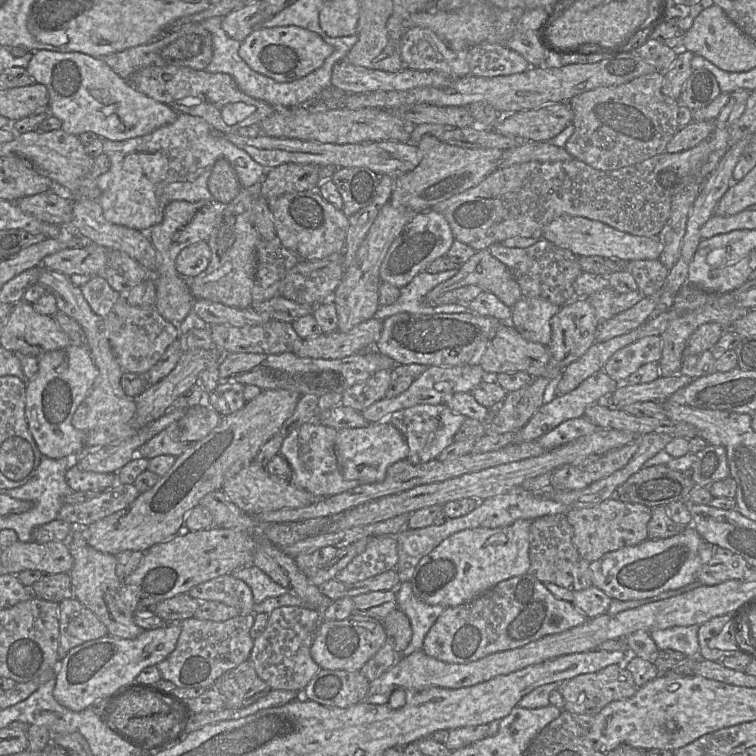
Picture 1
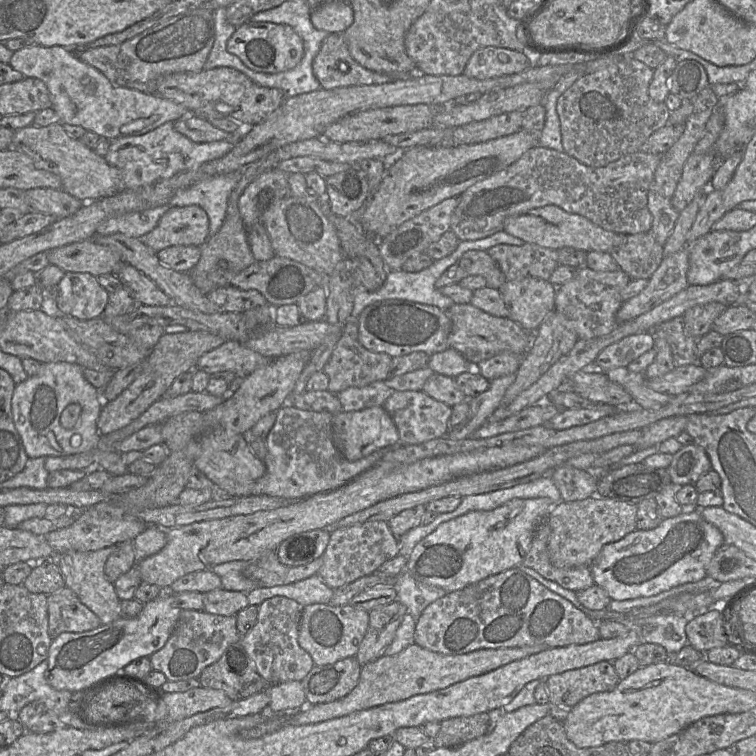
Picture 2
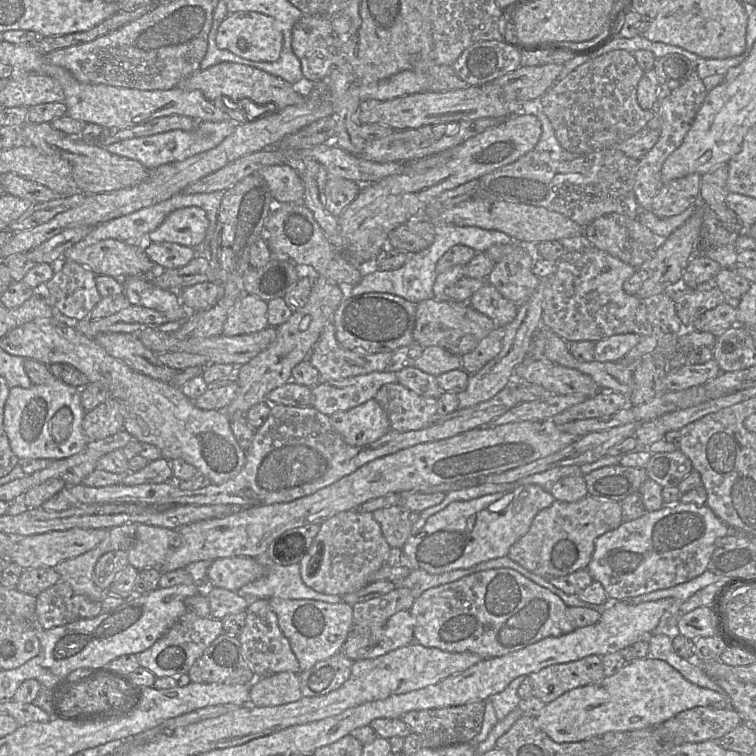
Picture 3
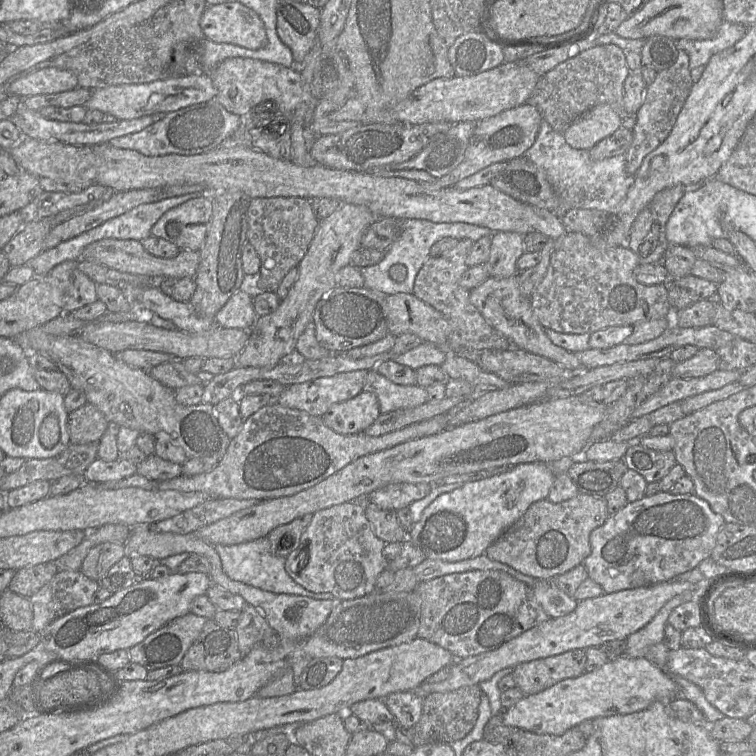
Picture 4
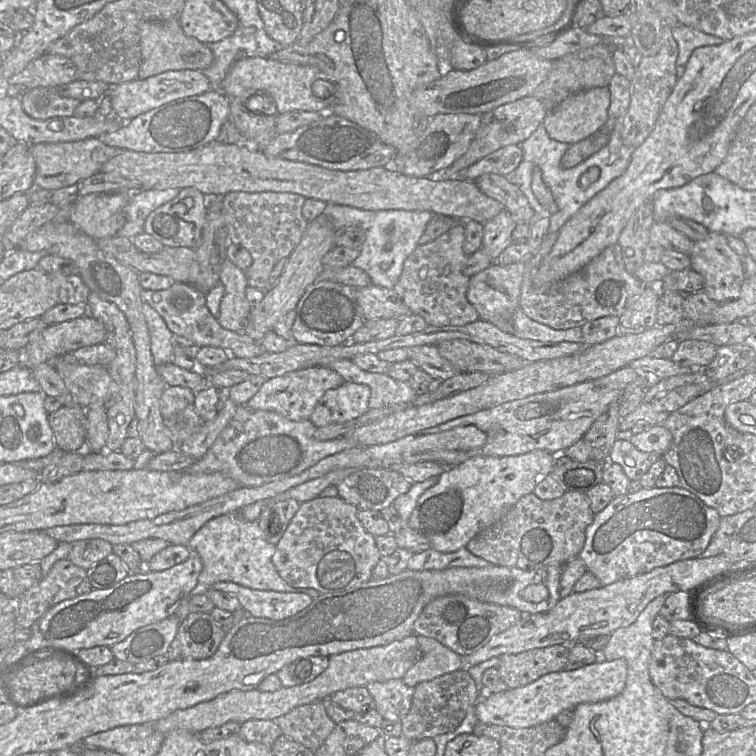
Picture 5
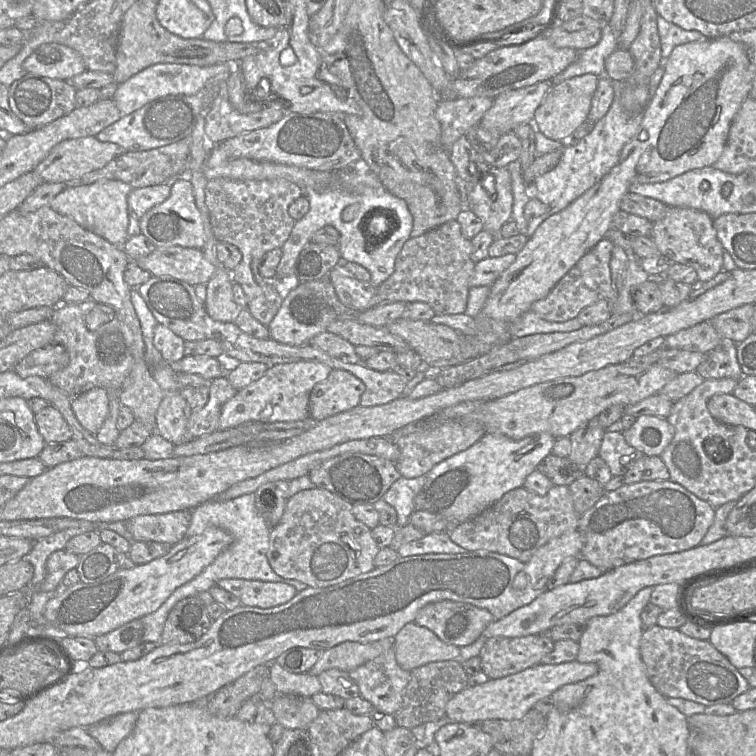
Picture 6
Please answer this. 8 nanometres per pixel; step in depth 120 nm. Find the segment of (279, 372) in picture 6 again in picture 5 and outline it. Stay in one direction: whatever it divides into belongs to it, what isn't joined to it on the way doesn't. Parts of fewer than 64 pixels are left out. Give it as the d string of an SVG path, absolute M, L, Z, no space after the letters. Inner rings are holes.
M328 367L301 369L279 377L266 379L246 406L254 410L276 412L293 421L310 420L317 403L325 392L338 388L344 382L339 373Z

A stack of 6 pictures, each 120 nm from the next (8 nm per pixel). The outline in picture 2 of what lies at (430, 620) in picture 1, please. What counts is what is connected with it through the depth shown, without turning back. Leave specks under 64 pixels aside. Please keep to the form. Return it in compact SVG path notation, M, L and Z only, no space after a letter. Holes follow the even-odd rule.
M405 571L396 577L393 589L397 594L397 601L407 608L407 613L415 621L429 604L446 594L441 588L427 586L416 581Z

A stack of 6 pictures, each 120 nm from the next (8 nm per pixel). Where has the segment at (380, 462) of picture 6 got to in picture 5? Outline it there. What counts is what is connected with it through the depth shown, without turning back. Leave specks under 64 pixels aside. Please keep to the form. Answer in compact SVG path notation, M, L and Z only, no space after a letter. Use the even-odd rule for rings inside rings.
M371 467L357 469L335 486L337 496L358 509L382 511L393 504L394 500L409 491L412 482L401 474L387 468Z

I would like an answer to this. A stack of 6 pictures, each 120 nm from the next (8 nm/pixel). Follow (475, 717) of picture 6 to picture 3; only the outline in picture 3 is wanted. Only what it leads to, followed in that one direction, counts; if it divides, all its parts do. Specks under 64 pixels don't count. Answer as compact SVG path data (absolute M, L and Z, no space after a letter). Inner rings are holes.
M642 658L627 662L612 676L600 682L571 689L554 701L547 703L536 715L538 726L555 742L579 742L607 732L627 732L654 728L678 713L698 706L714 706L727 702L724 693L697 686L685 679L668 663L653 658Z

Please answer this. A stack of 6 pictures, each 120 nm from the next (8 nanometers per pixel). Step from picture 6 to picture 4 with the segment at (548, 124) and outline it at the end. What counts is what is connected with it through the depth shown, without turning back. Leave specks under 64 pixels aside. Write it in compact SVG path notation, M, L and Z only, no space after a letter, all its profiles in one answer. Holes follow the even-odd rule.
M599 104L574 120L562 133L573 148L590 150L621 127L621 117L608 104Z

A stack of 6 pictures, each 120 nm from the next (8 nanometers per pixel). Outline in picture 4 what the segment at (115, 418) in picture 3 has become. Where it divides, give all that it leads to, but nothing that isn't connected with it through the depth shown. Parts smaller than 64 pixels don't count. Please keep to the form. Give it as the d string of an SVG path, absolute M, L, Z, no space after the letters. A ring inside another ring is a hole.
M87 403L68 415L70 444L98 442L108 426L109 421L105 415L94 405Z

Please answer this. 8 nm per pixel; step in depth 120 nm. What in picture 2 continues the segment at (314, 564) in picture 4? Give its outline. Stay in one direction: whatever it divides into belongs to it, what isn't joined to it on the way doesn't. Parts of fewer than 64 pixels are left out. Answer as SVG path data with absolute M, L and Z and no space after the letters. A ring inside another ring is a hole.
M369 521L361 525L338 528L330 532L318 576L331 589L340 588L359 578L371 575L388 560L399 554L398 539L384 521Z

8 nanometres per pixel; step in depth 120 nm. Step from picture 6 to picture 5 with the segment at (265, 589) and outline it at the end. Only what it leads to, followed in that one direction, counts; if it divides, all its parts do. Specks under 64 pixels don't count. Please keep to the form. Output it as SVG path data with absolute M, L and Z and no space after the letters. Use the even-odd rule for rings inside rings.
M227 581L216 582L212 588L235 596L247 614L273 620L293 616L313 601L311 596L303 593L256 590Z

